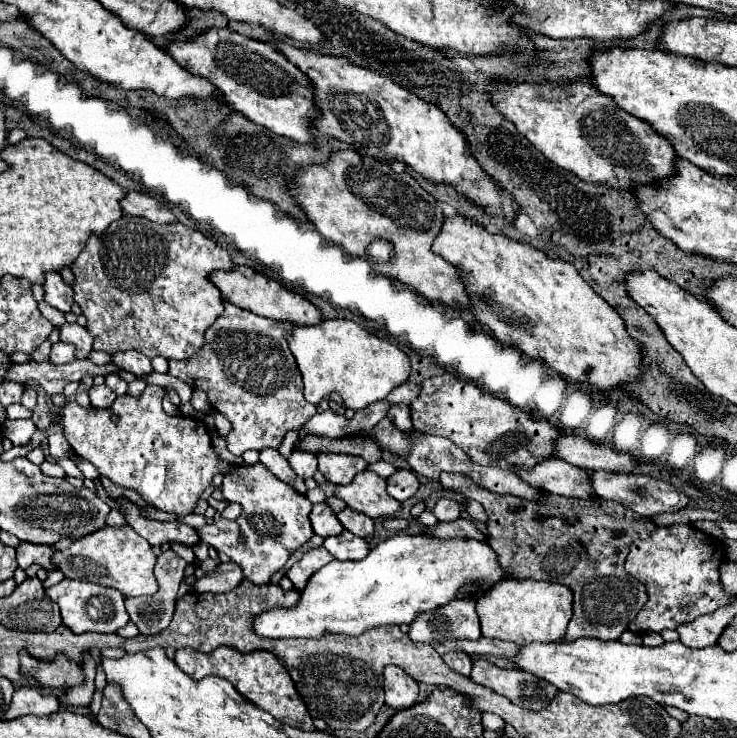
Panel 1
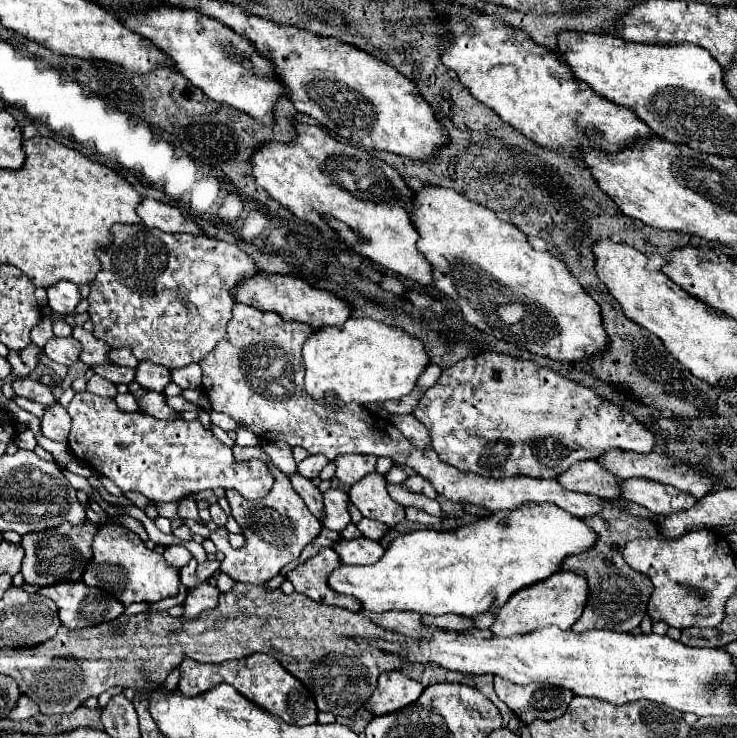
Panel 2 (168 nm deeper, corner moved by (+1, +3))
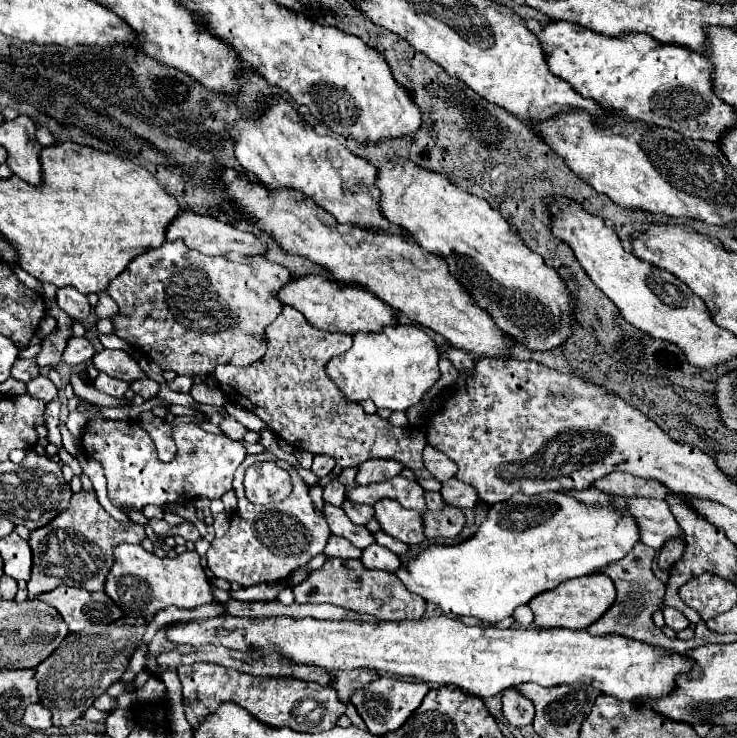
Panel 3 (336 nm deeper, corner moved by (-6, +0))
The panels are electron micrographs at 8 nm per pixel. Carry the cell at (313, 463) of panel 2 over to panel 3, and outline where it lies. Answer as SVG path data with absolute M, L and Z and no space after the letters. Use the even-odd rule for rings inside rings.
M315 456L313 466L311 466L311 472L313 472L317 478L323 478L323 476L331 474L333 468L335 468L333 458L329 458L329 456Z

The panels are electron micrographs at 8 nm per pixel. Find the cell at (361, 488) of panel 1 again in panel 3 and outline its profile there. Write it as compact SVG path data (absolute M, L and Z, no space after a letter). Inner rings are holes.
M381 498L377 504L373 504L373 508L375 520L389 536L399 538L405 544L417 544L423 540L421 514L417 514L415 510L407 510L399 502L393 502L389 498Z

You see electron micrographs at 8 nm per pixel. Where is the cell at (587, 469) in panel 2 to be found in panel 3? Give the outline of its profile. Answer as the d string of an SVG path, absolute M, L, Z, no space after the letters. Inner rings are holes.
M611 472L595 480L593 486L601 492L615 494L615 496L647 496L647 498L661 498L661 500L665 500L669 492L659 482L649 482L645 478L633 478L633 474L625 474L625 472Z

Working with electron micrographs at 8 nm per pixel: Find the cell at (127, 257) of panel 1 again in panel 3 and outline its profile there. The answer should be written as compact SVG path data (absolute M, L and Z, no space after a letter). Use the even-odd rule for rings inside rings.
M175 240L175 242L163 242L159 248L153 248L153 250L147 250L139 256L135 256L129 266L117 276L111 280L109 288L107 288L107 294L117 302L119 306L119 312L111 318L113 322L113 328L115 328L115 334L119 338L123 338L125 342L129 342L133 348L137 348L143 356L147 356L151 362L155 362L161 370L171 370L175 374L185 374L185 376L191 376L191 374L211 374L215 370L217 364L237 364L237 366L247 366L249 362L255 362L257 358L263 358L263 354L267 352L267 346L265 346L265 326L269 326L269 322L273 322L273 318L277 318L277 314L281 312L283 304L275 298L277 290L281 286L285 286L293 276L287 268L275 264L275 262L269 262L265 256L253 256L249 258L251 262L249 264L237 264L237 262L231 262L227 260L225 256L201 256L197 254L195 250L189 250L185 246L185 242L181 240Z

